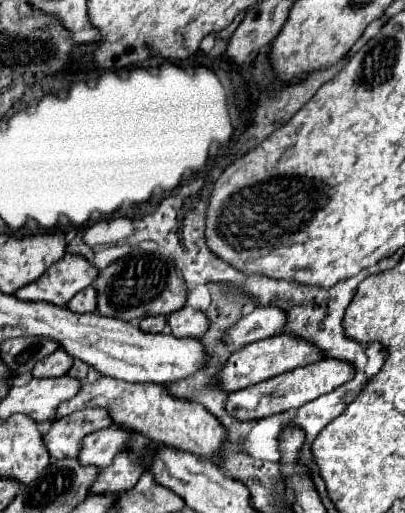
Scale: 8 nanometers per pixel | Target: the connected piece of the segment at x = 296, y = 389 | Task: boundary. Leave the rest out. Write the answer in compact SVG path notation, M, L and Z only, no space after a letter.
M327 359L327 361L319 361L319 365L307 365L307 367L299 367L281 375L275 375L271 379L259 381L255 385L249 385L245 389L233 391L229 393L227 399L227 411L237 417L237 419L263 419L267 415L277 415L289 409L299 409L301 405L331 393L333 389L337 389L339 385L351 381L355 377L355 367L349 361L341 361L341 359Z

